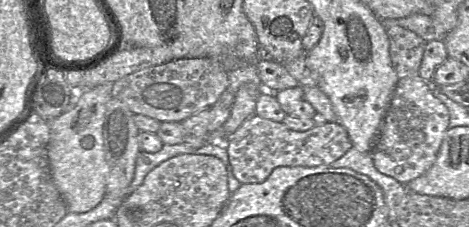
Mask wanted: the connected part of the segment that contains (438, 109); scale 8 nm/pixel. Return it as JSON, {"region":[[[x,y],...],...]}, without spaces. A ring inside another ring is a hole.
{"region":[[[420,77],[398,80],[379,134],[370,152],[375,168],[403,185],[424,174],[435,162],[443,137],[449,129],[449,111],[432,93],[431,85]]]}

